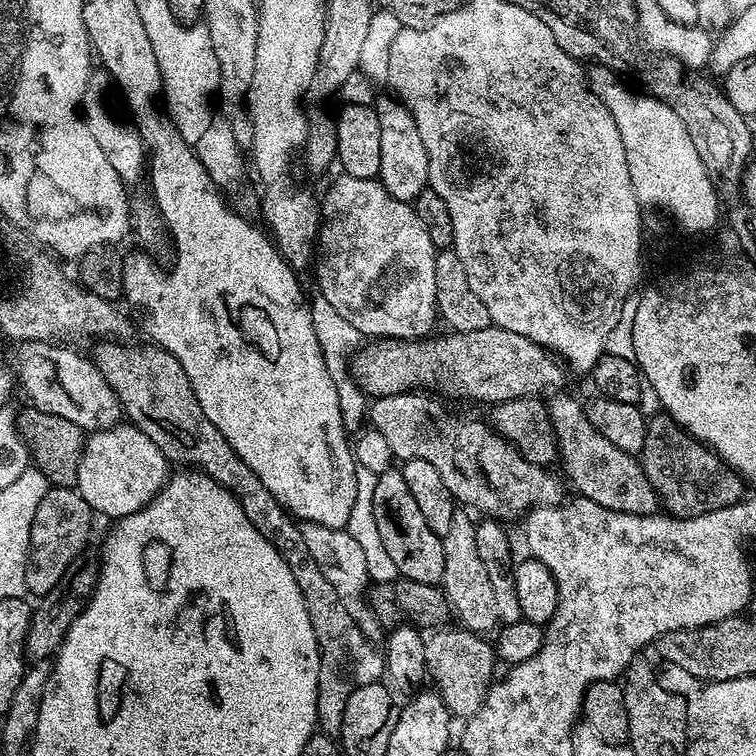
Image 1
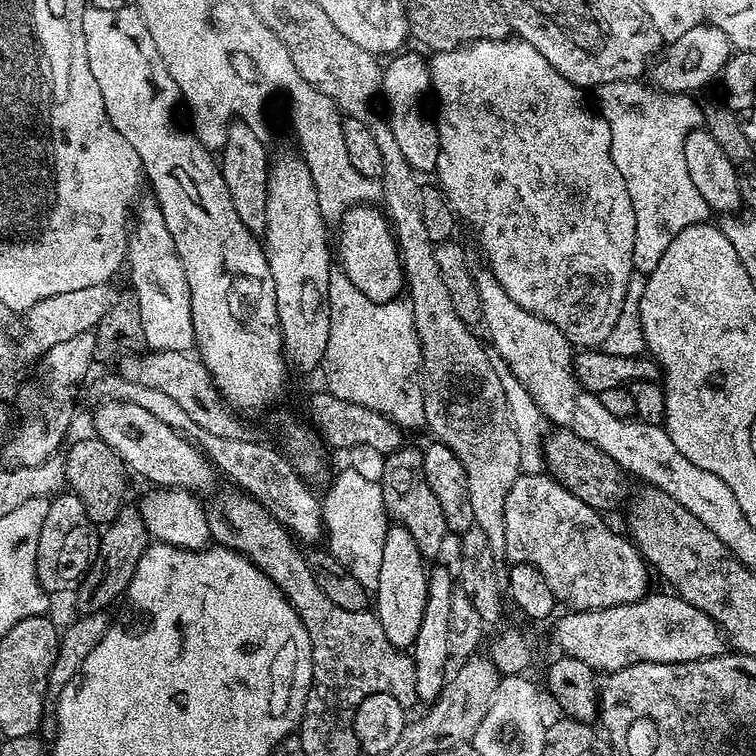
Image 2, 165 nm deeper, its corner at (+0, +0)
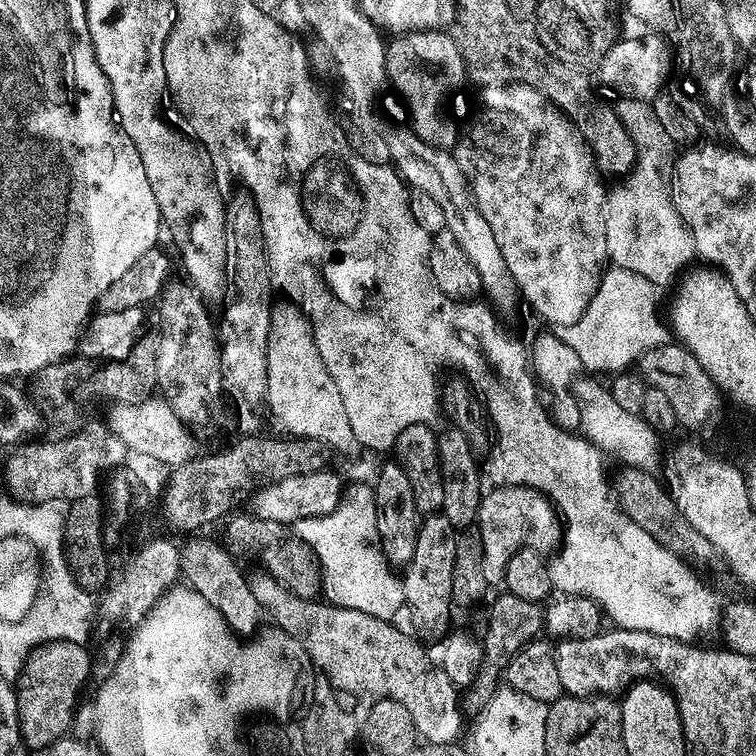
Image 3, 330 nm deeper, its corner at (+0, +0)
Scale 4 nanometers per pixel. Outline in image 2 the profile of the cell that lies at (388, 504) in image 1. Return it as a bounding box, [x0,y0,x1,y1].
[379,446,449,558]

